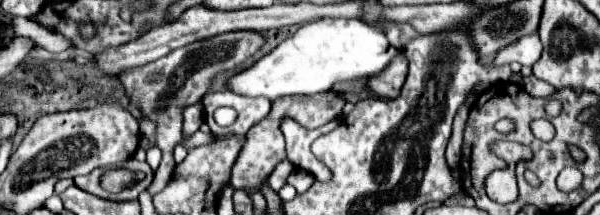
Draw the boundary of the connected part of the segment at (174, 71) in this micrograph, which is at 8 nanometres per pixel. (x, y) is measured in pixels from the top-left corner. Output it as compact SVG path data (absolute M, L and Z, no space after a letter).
M227 32L221 36L199 40L197 44L189 44L179 50L173 50L171 54L167 54L151 64L145 64L139 68L129 68L121 74L121 82L125 86L129 104L137 110L137 114L149 118L155 124L155 142L162 152L159 168L147 188L151 196L155 196L168 184L175 166L173 148L183 138L183 108L187 108L203 98L213 76L243 64L261 46L263 46L263 38L255 32Z

